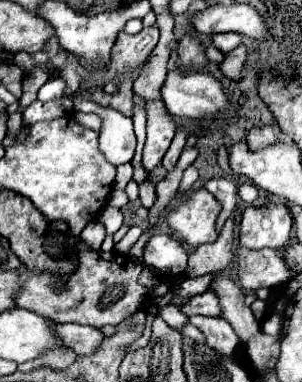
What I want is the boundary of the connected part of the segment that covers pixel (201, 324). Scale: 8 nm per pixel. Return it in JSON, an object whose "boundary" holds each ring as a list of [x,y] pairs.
{"boundary":[[[192,316],[188,318],[190,324],[194,324],[198,330],[204,330],[206,334],[206,344],[216,350],[218,354],[226,358],[234,358],[240,338],[234,328],[224,320],[224,318],[208,318],[208,316]]]}

